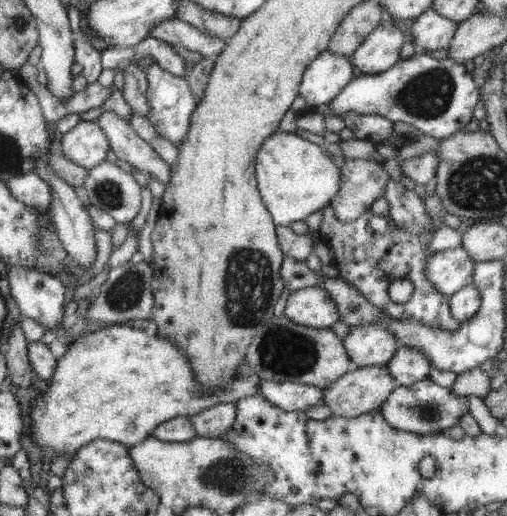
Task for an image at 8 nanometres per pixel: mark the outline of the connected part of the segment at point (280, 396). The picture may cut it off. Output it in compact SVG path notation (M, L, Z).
M262 379L262 382L260 382L259 394L274 407L288 412L299 412L306 411L312 406L322 405L324 388L314 385L305 385L299 382L276 382Z

